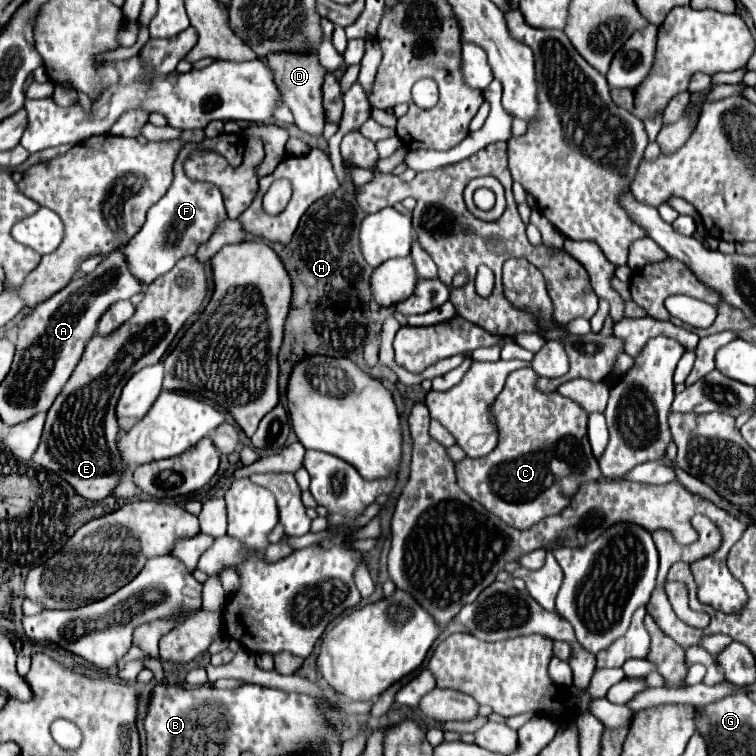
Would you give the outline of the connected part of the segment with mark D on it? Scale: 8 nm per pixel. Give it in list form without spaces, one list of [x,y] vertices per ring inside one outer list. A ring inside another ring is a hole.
[[[277,52],[267,56],[269,66],[275,70],[275,78],[279,80],[281,94],[285,96],[285,104],[291,108],[295,116],[295,124],[301,132],[309,136],[323,136],[323,126],[327,122],[323,114],[323,76],[325,68],[319,64],[315,52]]]

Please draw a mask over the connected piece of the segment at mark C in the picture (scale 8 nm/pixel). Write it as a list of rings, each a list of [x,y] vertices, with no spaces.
[[[531,368],[515,370],[505,382],[503,392],[493,404],[495,420],[499,426],[499,444],[493,452],[483,458],[465,458],[455,464],[457,484],[477,502],[481,502],[489,512],[499,516],[513,528],[527,530],[539,520],[561,512],[571,496],[579,490],[581,484],[601,478],[597,458],[591,452],[587,440],[587,412],[577,406],[573,400],[559,396],[557,392],[543,394],[535,384],[539,376]]]

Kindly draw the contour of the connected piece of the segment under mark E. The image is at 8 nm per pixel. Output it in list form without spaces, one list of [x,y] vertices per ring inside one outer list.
[[[185,256],[171,272],[149,284],[127,324],[121,324],[115,332],[111,332],[111,336],[99,336],[99,332],[95,332],[95,336],[85,344],[85,352],[69,382],[55,398],[51,412],[47,412],[43,438],[33,462],[57,472],[83,498],[103,500],[111,496],[121,480],[121,474],[127,472],[127,466],[117,450],[119,422],[115,416],[115,404],[123,384],[127,384],[127,380],[141,368],[157,364],[163,358],[185,322],[203,310],[209,292],[211,284],[205,264],[195,256]]]

